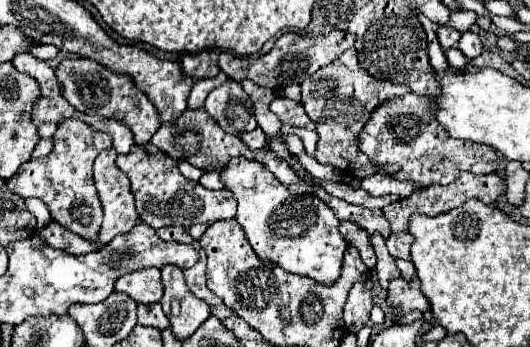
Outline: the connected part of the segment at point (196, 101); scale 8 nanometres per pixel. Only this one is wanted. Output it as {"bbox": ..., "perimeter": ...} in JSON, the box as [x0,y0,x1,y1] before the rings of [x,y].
{"bbox":[187,72,227,109],"perimeter":[[[219,72],[214,78],[209,78],[209,80],[197,80],[195,86],[191,89],[188,97],[187,107],[190,109],[203,108],[204,102],[208,94],[215,88],[215,86],[221,86],[223,82],[227,82],[227,74]]]}

